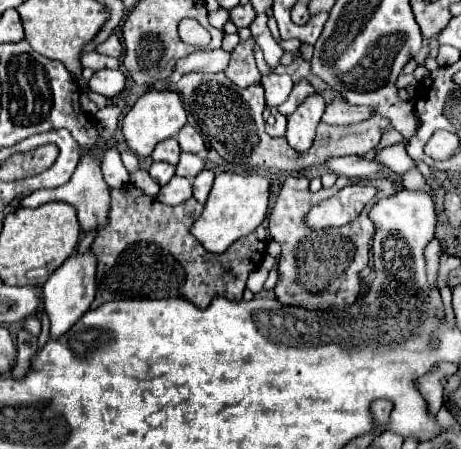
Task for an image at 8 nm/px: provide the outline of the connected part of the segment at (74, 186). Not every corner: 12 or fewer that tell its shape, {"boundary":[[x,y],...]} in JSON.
{"boundary":[[83,151],[65,185],[35,191],[23,207],[75,205],[83,231],[107,221],[101,161]]}

